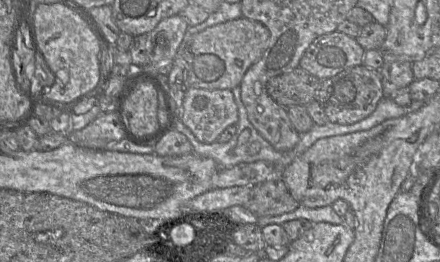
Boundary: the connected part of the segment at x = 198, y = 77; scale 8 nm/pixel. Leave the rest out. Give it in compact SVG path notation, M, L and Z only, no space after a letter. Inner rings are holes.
M240 17L204 29L195 34L189 43L182 41L173 63L186 71L190 87L232 90L240 85L246 71L261 58L269 37L270 32L264 24Z

